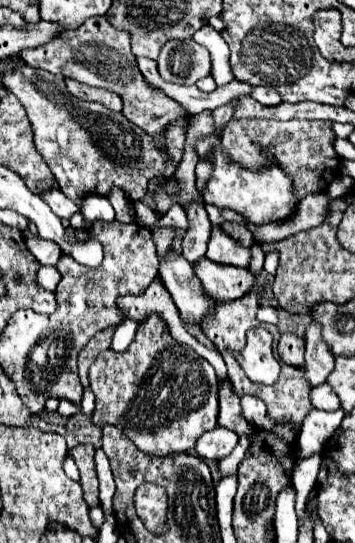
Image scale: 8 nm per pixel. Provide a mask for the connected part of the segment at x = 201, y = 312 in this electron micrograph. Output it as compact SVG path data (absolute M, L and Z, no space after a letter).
M173 247L159 263L159 277L171 293L181 317L187 321L199 325L201 317L205 317L205 309L213 309L215 303L201 293L201 283L193 277L193 265L183 255L177 255Z

